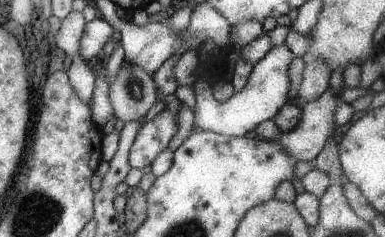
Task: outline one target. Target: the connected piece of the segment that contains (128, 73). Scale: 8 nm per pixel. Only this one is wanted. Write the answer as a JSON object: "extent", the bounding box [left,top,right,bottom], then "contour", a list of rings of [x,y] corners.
{"extent":[108,59,158,123],"contour":[[[125,59],[119,65],[115,81],[108,87],[115,118],[123,123],[143,121],[145,112],[158,101],[152,75]]]}

